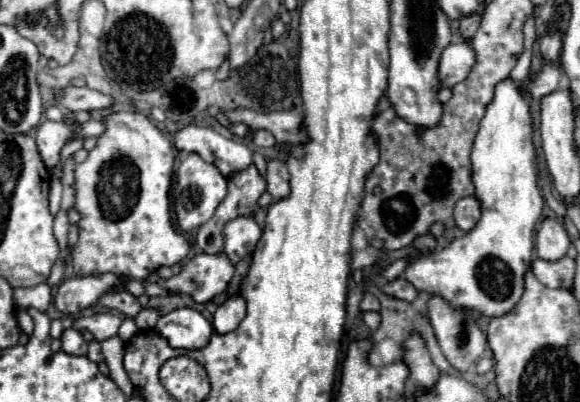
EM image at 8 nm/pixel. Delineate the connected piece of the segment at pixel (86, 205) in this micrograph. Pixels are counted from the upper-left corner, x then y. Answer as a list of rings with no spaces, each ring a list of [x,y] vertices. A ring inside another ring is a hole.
[[[113,112],[105,120],[105,132],[97,138],[97,146],[89,152],[87,160],[75,168],[75,210],[81,214],[77,222],[79,240],[71,250],[73,270],[79,276],[91,272],[119,272],[133,280],[147,280],[161,266],[181,262],[187,252],[187,240],[175,232],[169,216],[169,186],[173,172],[175,148],[141,112]]]

